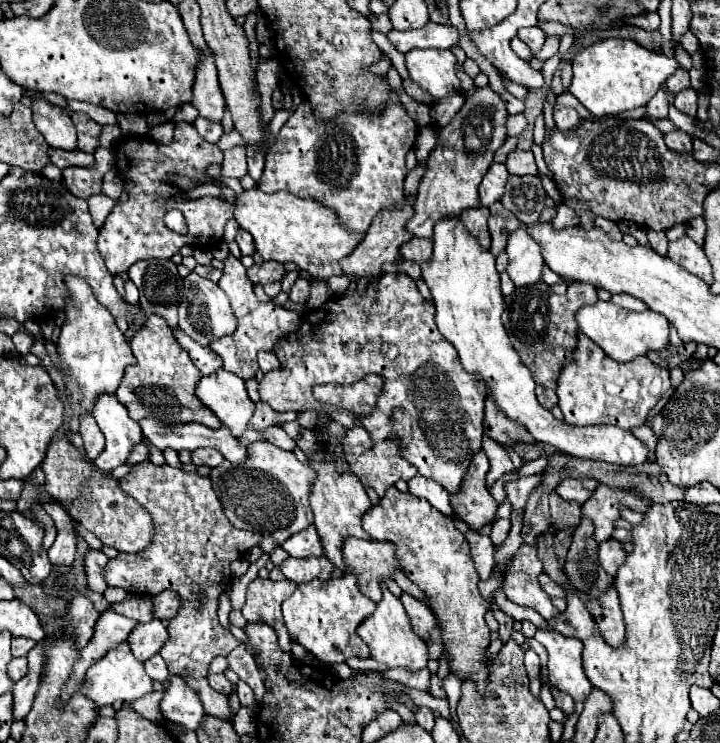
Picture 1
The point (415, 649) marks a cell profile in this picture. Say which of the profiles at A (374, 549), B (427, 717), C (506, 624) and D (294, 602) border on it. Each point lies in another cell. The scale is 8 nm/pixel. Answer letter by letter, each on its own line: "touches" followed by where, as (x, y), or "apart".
A: touches (381, 591)
B: apart
C: apart
D: touches (360, 636)

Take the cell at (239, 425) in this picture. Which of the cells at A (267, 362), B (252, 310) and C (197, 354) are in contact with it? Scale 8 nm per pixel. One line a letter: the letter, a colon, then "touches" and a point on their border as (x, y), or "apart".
A: apart
B: touches (233, 373)
C: touches (212, 373)

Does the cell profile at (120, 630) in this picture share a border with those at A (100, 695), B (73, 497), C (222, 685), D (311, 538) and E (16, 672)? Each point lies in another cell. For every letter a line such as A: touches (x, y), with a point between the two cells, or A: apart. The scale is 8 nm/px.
A: touches (98, 660)
B: apart
C: apart
D: apart
E: apart

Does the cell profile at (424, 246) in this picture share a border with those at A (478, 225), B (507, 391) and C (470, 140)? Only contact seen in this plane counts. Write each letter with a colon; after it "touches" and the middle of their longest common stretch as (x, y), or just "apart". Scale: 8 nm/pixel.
A: apart
B: touches (430, 255)
C: touches (423, 237)

